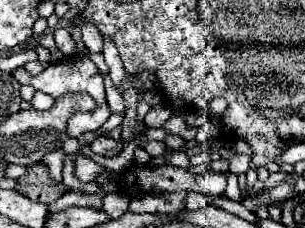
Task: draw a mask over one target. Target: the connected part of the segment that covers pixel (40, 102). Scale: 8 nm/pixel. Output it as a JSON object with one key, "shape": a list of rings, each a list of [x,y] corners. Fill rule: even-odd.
{"shape":[[[36,92],[34,98],[32,98],[32,106],[38,108],[38,110],[48,110],[48,106],[54,104],[54,102],[56,102],[56,100],[54,100],[52,96],[44,94],[44,92]]]}

